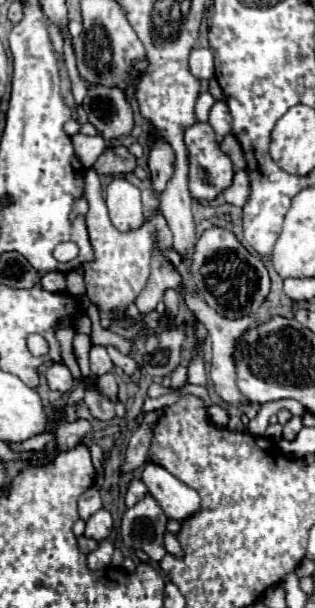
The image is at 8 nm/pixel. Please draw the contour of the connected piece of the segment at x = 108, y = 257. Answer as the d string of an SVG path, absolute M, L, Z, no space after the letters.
M93 169L85 171L85 195L89 201L89 213L85 215L87 219L87 229L89 229L89 239L95 251L95 261L83 265L83 277L87 285L87 297L93 305L99 307L99 311L111 313L111 311L123 311L127 309L137 295L143 291L143 287L149 281L149 267L151 267L151 257L153 253L173 249L171 247L171 229L167 227L167 221L163 219L163 213L159 211L159 201L161 193L153 189L143 191L143 211L145 211L145 223L139 229L133 231L119 231L107 213L107 205L101 195L101 183L99 175Z

